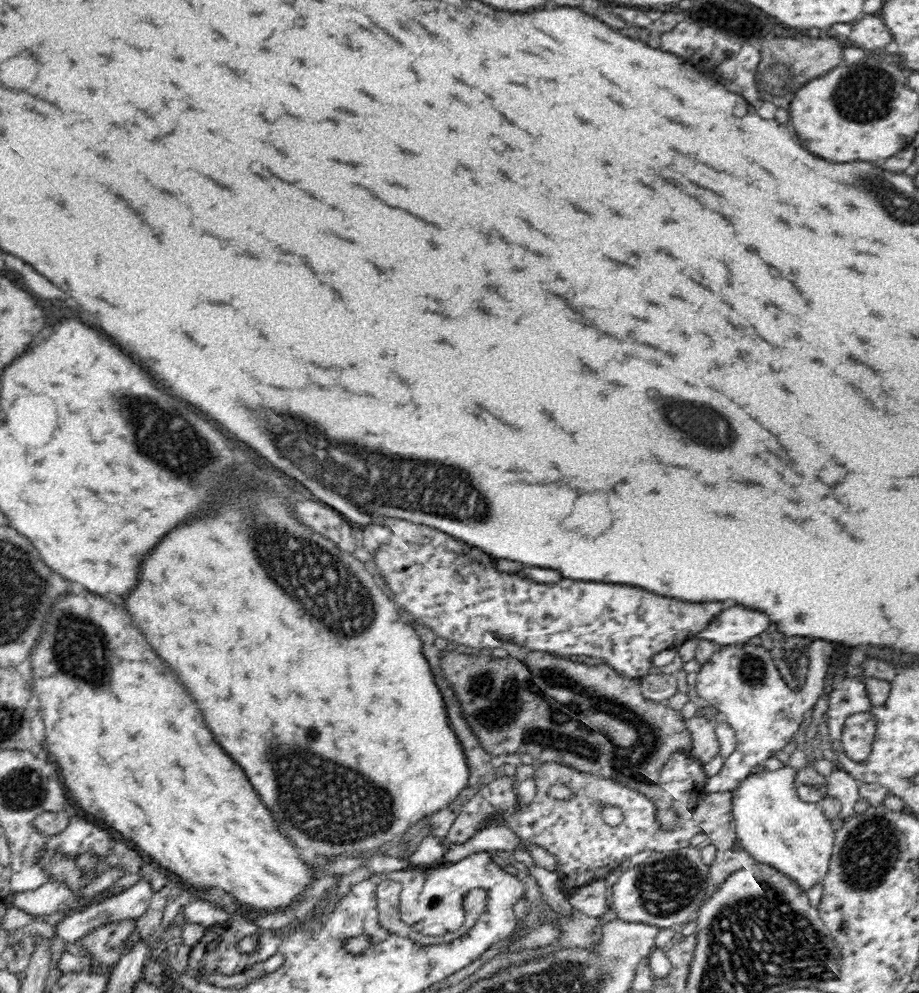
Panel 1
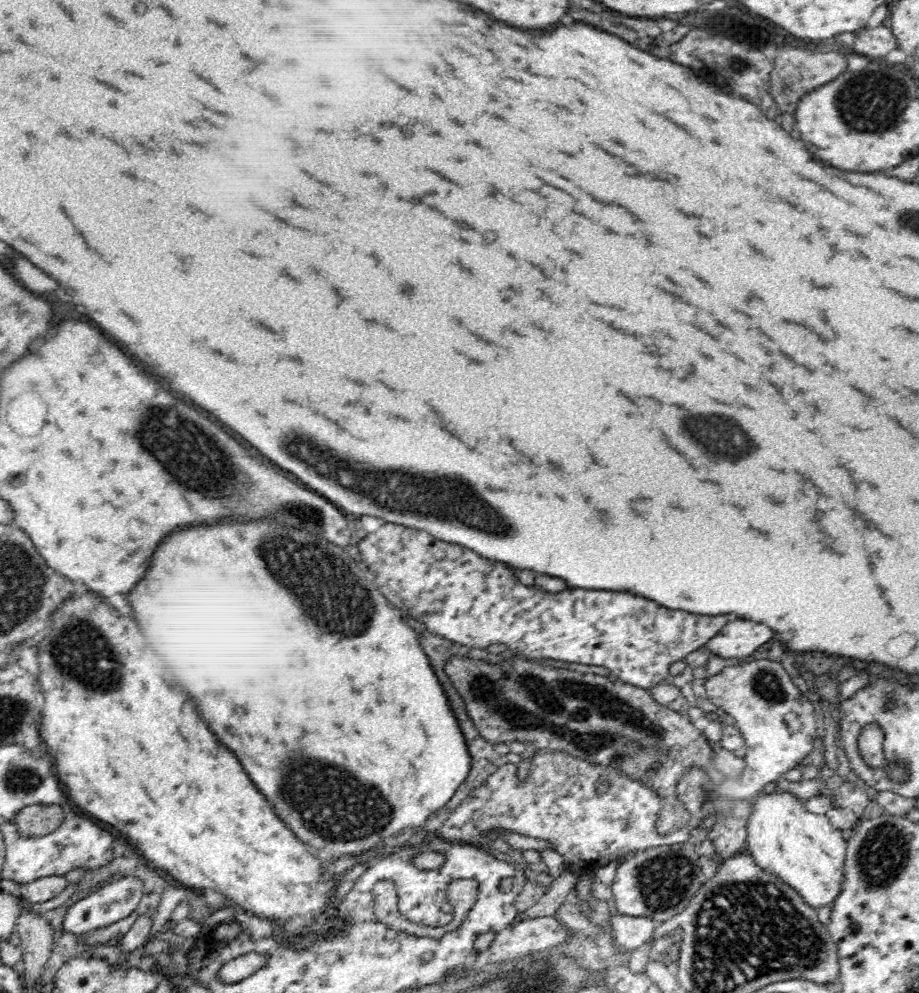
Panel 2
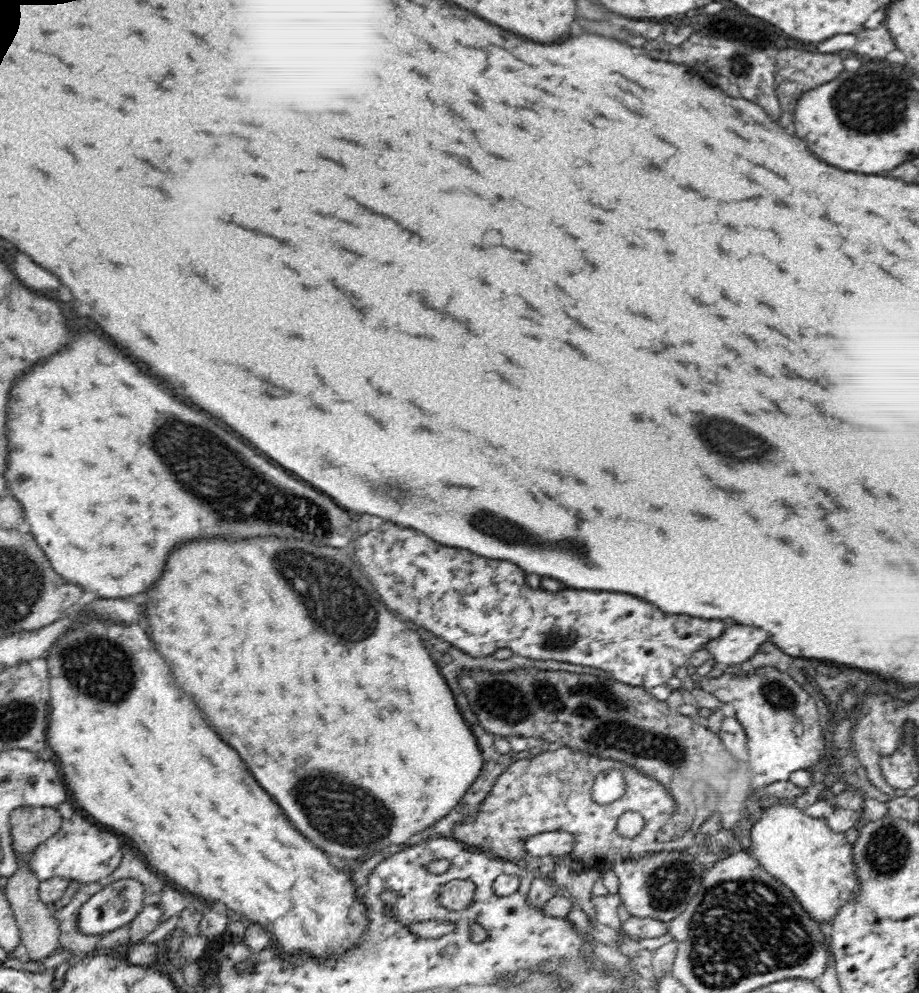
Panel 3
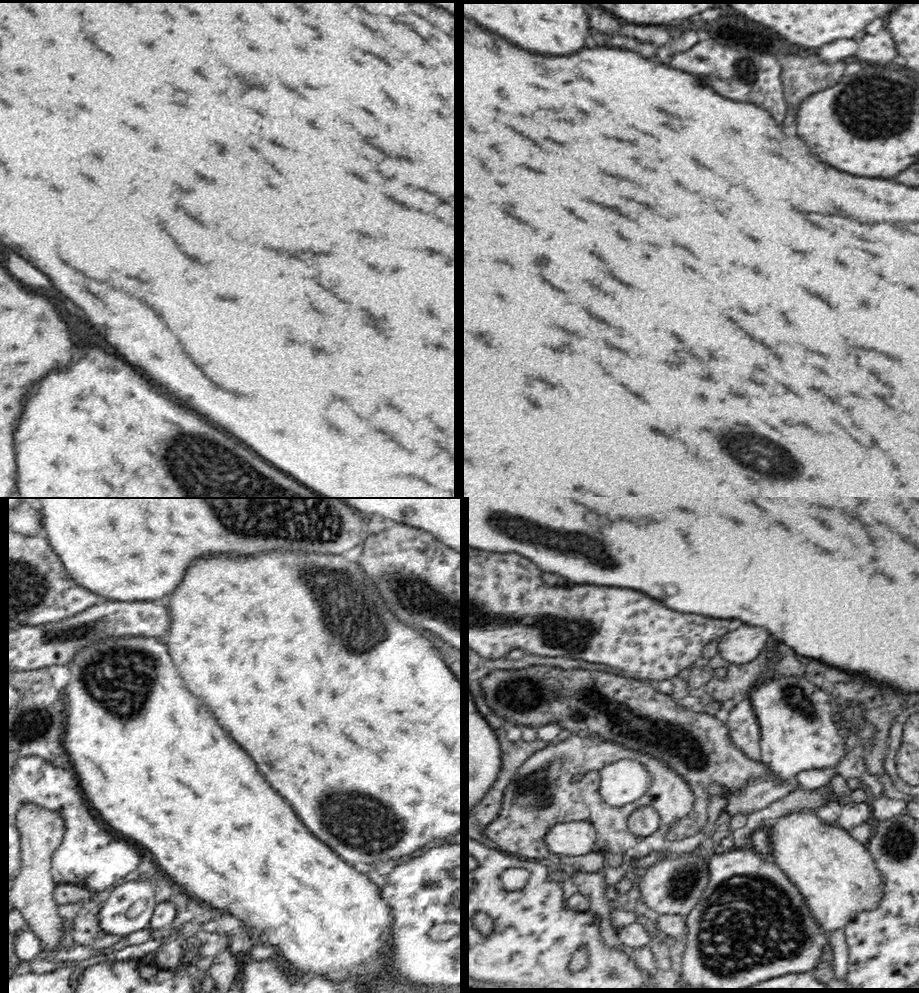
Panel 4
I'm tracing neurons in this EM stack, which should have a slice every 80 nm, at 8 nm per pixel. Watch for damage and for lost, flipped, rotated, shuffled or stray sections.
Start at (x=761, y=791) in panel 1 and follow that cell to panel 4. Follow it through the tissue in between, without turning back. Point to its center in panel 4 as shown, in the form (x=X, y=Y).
(x=837, y=876)

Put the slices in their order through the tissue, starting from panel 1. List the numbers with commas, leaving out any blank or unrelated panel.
1, 2, 3, 4

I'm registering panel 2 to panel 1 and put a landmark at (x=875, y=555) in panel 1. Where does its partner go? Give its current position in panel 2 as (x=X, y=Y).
(x=883, y=563)

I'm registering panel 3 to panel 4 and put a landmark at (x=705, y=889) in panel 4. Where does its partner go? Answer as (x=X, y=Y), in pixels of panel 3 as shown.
(x=696, y=894)

